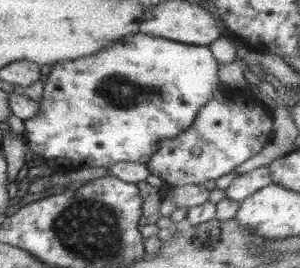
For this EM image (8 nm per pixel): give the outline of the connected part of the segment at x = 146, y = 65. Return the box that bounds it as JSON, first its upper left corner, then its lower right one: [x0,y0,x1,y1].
[23,33,223,167]

